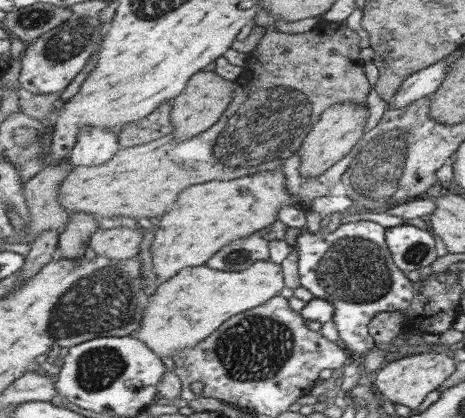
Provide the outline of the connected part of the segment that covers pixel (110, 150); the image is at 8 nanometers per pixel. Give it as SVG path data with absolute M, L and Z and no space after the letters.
M84 127L71 159L75 166L104 165L121 149L119 135L106 127Z

